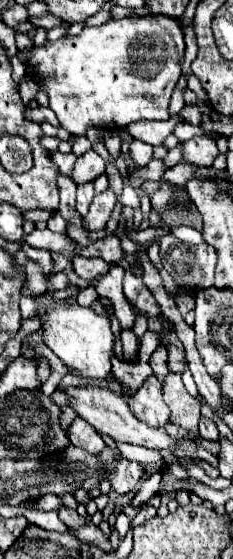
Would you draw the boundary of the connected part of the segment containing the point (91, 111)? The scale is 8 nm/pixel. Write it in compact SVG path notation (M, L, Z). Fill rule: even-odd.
M129 16L123 20L109 20L97 28L83 28L79 36L45 42L31 52L19 52L27 64L27 76L33 78L49 94L49 108L71 136L83 136L89 126L123 128L137 120L167 120L169 100L181 76L181 62L185 54L183 28L171 16Z

